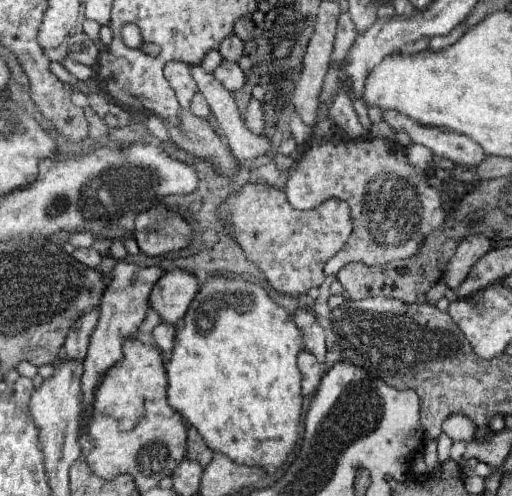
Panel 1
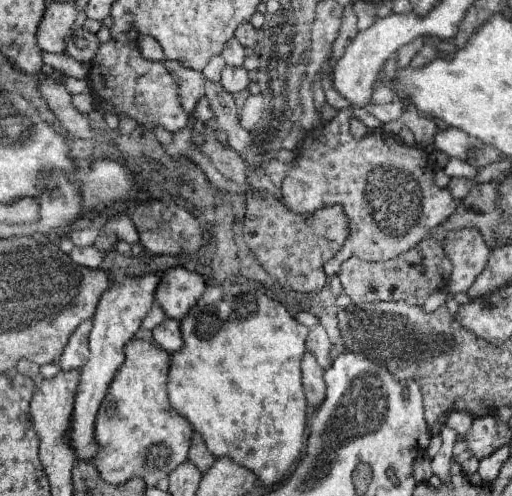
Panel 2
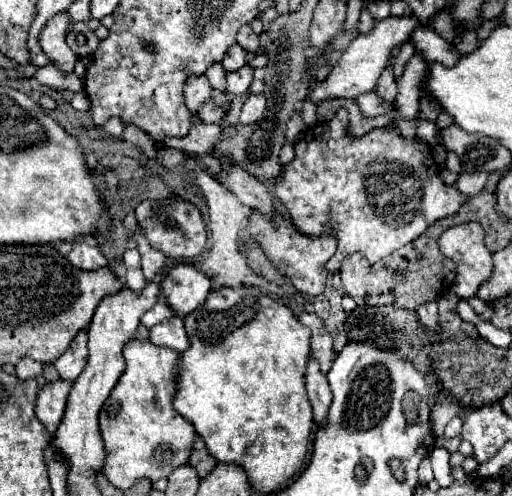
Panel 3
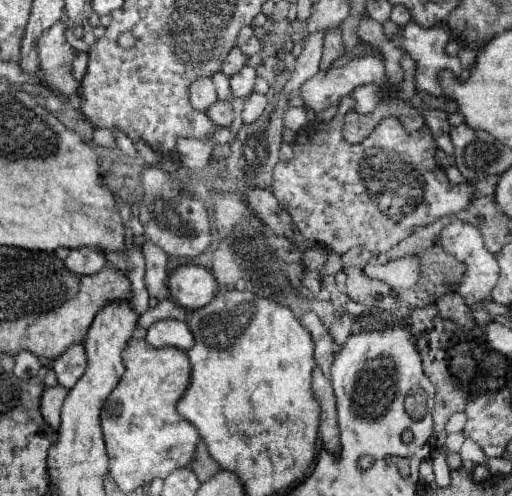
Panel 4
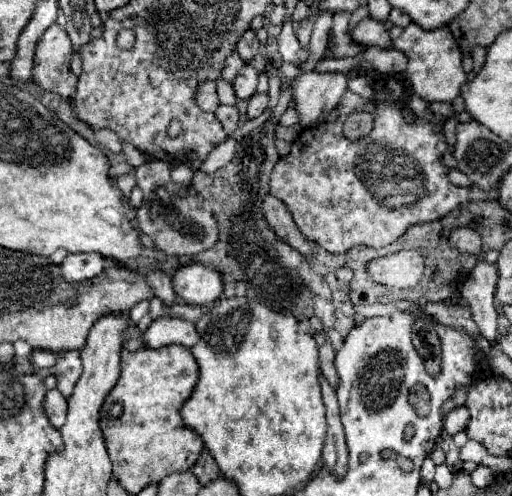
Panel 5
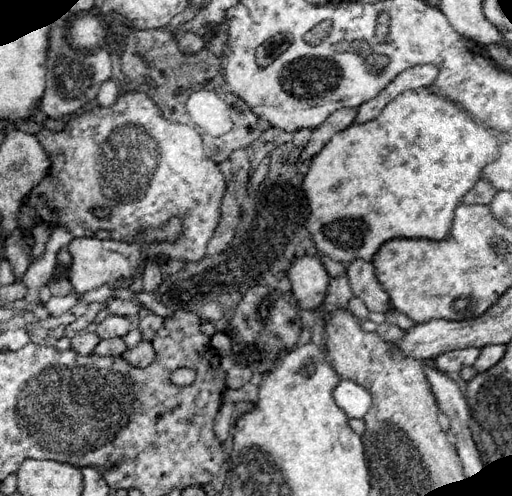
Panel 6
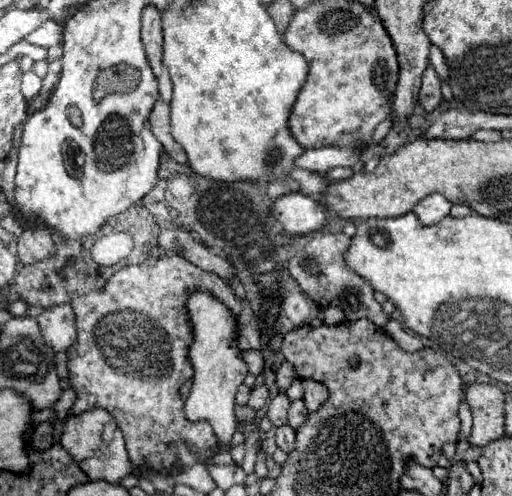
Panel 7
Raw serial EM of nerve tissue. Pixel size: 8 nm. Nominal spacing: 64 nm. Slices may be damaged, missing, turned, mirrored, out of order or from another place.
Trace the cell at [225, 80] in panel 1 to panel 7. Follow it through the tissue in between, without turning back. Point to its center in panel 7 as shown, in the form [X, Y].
[277, 410]

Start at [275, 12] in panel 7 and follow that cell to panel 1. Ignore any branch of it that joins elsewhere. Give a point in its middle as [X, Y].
[197, 449]

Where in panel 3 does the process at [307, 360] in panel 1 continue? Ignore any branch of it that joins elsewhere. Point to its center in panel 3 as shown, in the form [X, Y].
[319, 394]

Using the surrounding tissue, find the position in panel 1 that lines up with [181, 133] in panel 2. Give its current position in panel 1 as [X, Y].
[181, 133]

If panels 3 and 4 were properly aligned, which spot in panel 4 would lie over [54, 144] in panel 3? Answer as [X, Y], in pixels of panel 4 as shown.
[54, 144]

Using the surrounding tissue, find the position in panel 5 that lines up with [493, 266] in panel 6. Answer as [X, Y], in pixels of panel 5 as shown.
[136, 453]

